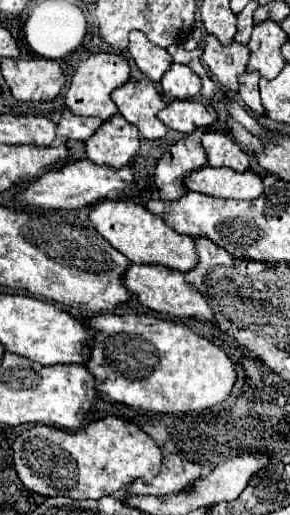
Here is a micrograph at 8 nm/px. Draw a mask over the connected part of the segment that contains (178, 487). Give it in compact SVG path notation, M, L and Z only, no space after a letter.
M164 455L162 469L154 477L152 485L136 481L128 491L132 491L132 495L168 495L168 491L182 491L204 471L206 469L200 463L188 461L182 455Z

